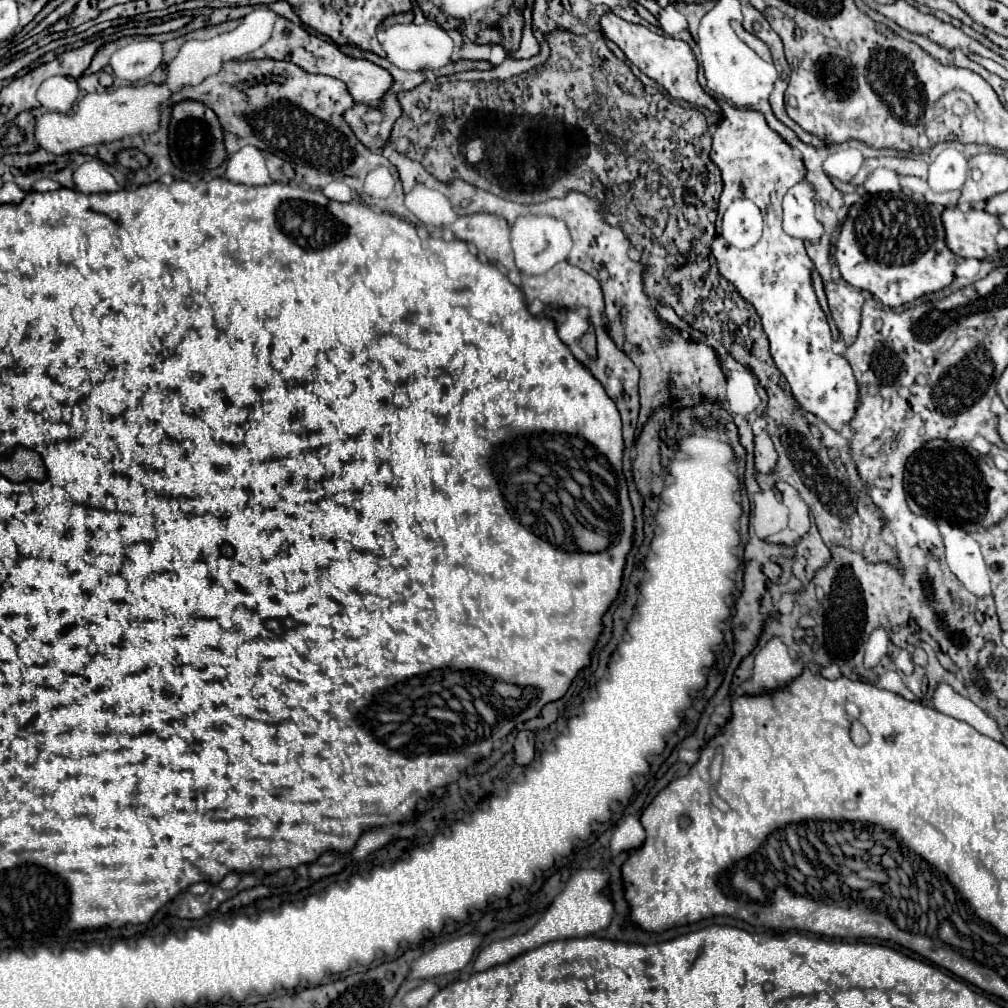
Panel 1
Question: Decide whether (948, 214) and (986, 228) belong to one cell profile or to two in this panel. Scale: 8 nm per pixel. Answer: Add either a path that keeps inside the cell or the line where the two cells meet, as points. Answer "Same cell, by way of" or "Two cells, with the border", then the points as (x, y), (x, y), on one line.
Same cell, by way of (972, 229), (985, 220)

